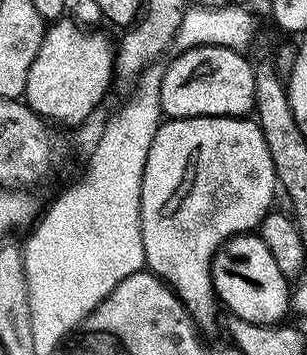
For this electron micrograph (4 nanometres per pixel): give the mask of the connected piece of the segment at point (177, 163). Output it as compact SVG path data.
M200 116L198 118L173 118L164 121L157 128L157 136L153 136L153 144L149 144L149 152L145 160L145 172L141 184L141 204L139 205L139 219L141 220L141 240L143 241L143 260L146 269L151 273L159 275L168 286L174 290L177 297L183 301L183 307L187 309L192 318L200 327L211 326L215 322L215 284L211 279L211 261L215 253L227 243L230 238L236 238L239 234L252 233L261 220L273 208L271 202L275 198L277 183L275 181L275 169L273 168L273 156L269 156L269 144L265 144L265 136L261 132L258 121L250 117L241 118L209 118Z

